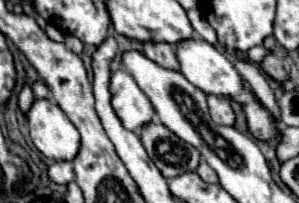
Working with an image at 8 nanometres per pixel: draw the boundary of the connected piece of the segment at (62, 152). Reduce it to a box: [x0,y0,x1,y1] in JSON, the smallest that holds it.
[26,98,80,160]

